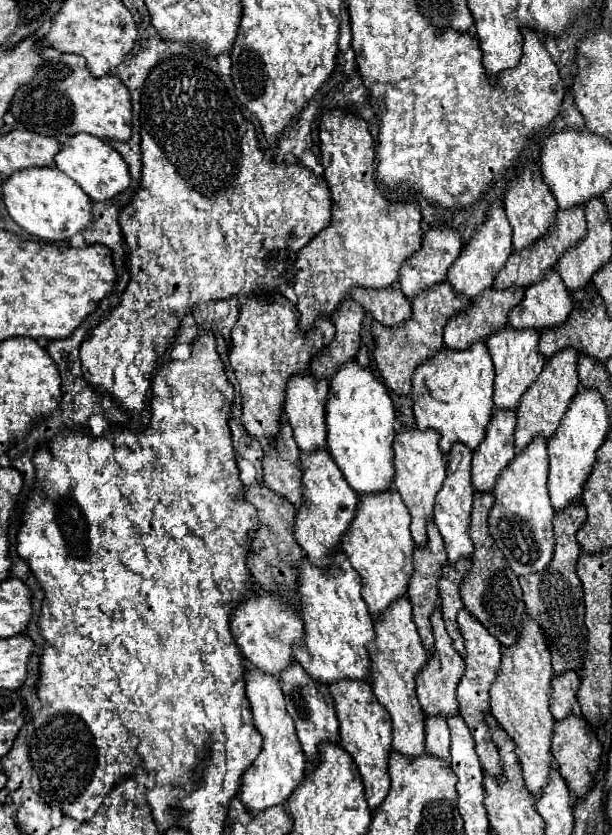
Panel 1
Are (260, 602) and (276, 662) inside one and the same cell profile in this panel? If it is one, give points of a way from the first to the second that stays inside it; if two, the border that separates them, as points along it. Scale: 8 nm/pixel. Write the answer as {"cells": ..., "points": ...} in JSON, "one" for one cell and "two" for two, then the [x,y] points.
{"cells":"one","points":[[261,640],[275,650]]}

